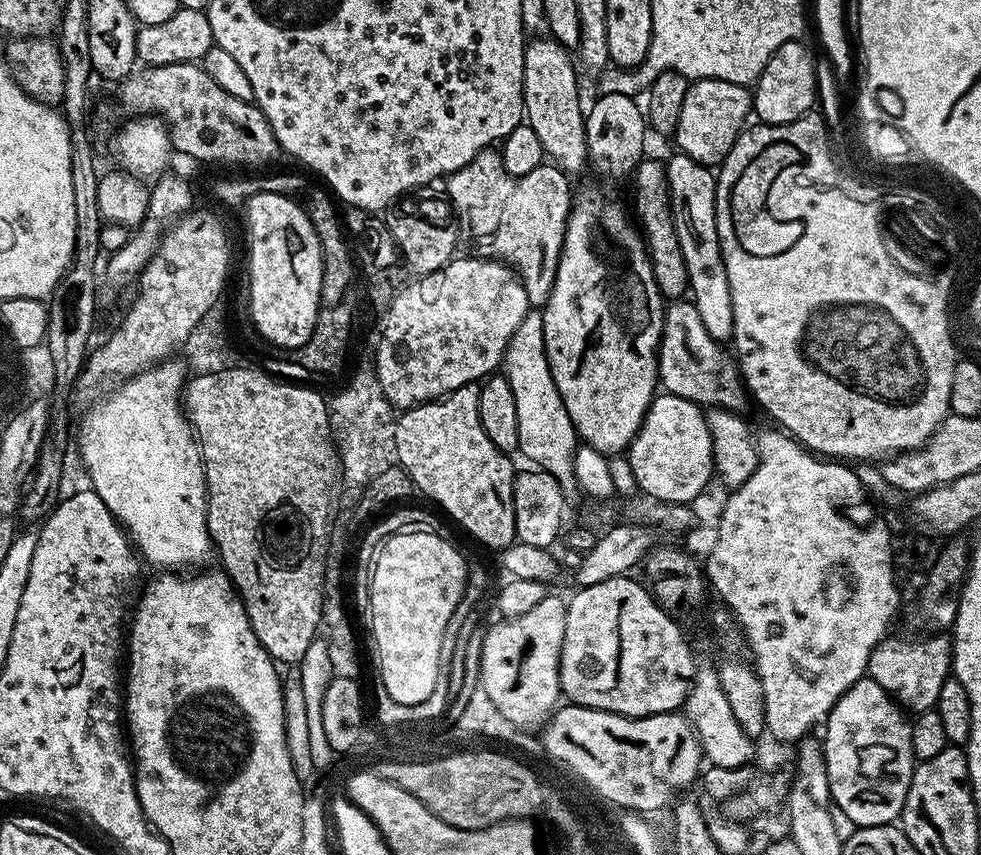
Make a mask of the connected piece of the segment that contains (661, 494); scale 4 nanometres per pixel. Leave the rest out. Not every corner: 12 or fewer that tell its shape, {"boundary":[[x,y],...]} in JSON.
{"boundary":[[660,394],[626,449],[636,487],[691,505],[713,483],[705,409]]}

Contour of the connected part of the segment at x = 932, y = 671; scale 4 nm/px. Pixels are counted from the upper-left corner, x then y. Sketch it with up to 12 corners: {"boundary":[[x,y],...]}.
{"boundary":[[944,634],[881,640],[867,675],[909,713],[952,671]]}

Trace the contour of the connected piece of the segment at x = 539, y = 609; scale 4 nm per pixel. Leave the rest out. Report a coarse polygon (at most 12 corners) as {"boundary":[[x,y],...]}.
{"boundary":[[567,603],[485,631],[480,683],[535,733],[561,703]]}

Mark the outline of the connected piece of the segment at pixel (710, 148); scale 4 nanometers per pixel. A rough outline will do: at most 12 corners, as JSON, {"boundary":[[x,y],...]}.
{"boundary":[[725,80],[691,81],[674,133],[694,162],[723,164],[754,96]]}

